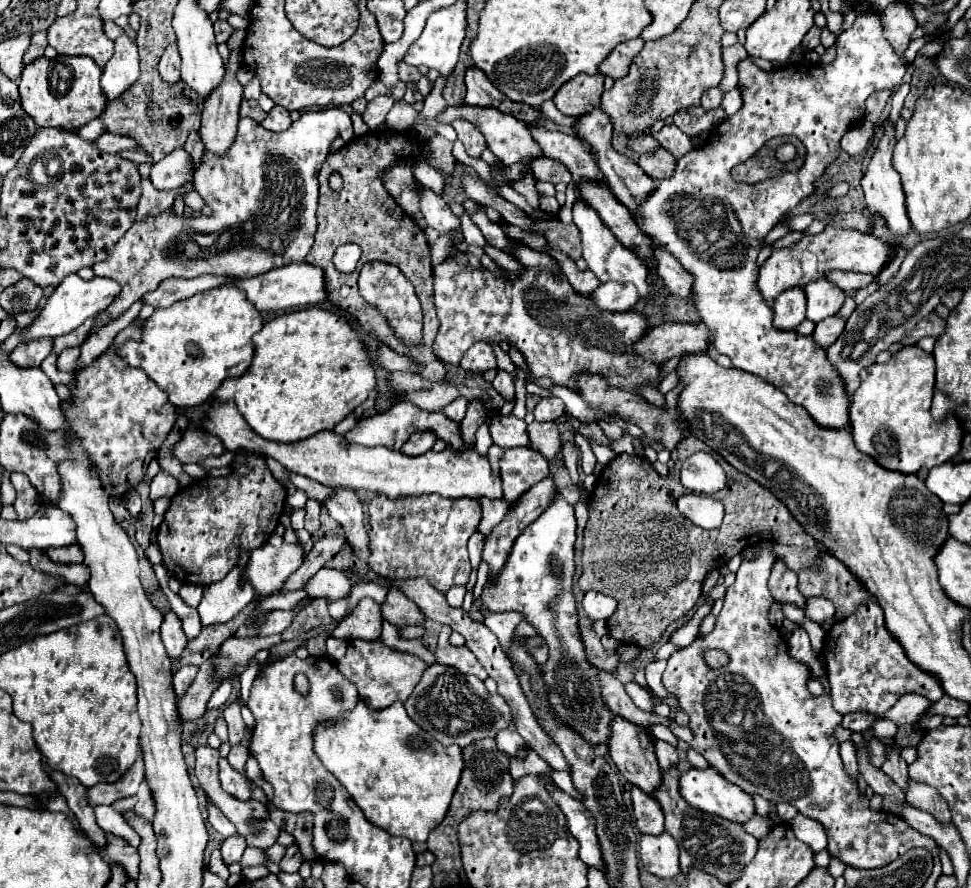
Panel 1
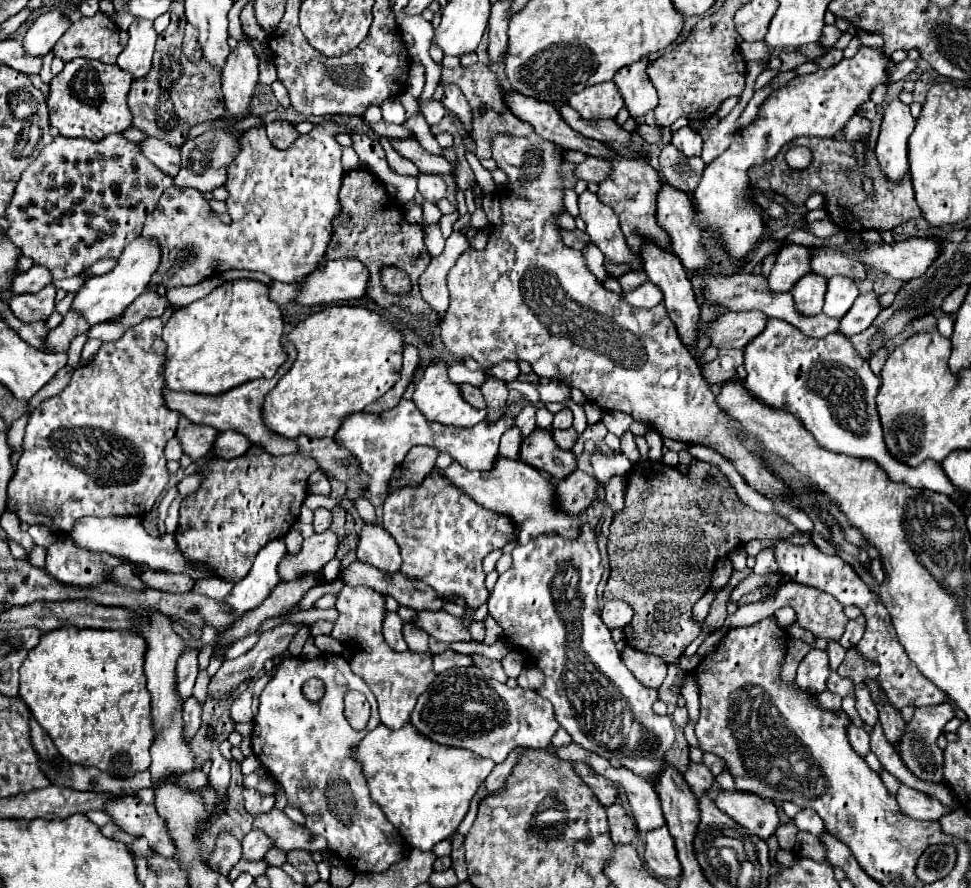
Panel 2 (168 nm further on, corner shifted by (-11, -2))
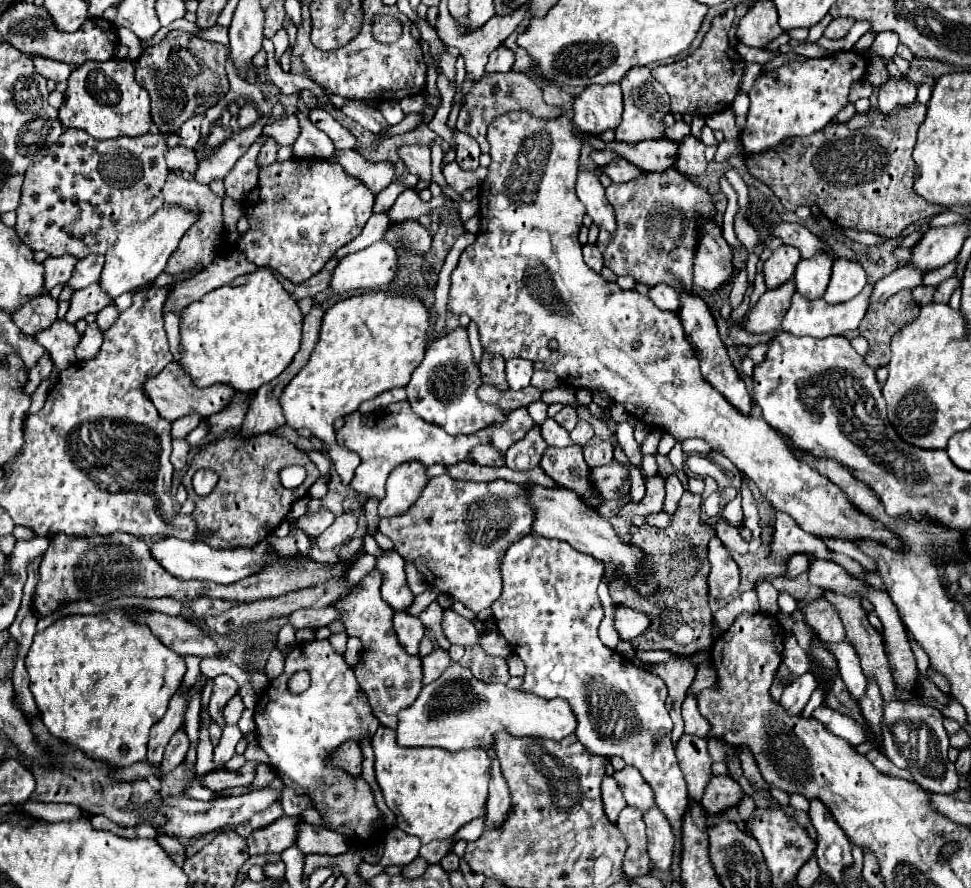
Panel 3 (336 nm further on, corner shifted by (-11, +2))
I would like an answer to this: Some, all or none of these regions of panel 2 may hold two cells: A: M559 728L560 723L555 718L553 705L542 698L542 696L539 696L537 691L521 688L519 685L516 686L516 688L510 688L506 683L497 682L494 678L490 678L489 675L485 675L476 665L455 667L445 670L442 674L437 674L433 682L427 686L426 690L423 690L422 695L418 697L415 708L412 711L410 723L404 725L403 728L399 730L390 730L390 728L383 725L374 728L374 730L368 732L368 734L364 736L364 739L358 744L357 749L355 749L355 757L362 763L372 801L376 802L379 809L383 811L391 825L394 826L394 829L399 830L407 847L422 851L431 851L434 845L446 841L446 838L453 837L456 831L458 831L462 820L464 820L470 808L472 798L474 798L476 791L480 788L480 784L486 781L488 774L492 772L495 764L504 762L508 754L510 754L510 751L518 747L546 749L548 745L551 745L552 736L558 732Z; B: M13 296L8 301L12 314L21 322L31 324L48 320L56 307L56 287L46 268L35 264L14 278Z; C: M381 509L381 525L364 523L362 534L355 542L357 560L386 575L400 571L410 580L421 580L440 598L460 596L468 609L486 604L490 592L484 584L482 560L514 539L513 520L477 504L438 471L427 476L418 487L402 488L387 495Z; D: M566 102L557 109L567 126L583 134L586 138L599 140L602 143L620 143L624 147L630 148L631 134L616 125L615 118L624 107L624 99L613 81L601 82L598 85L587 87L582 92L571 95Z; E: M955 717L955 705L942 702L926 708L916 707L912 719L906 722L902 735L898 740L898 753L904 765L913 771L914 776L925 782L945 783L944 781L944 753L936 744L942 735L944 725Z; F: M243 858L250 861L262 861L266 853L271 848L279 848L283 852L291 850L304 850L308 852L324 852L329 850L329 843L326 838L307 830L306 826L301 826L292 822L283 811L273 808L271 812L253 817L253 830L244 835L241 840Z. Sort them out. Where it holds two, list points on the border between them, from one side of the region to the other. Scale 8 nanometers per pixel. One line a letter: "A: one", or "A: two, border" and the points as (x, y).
A: two, border (410, 723), (419, 733), (431, 741), (470, 749), (479, 756), (490, 758), (495, 763)
B: two, border (52, 284), (50, 283), (38, 291), (13, 295)
C: two, border (381, 525), (399, 549), (401, 557), (399, 570)
D: two, border (567, 102), (584, 119), (610, 118), (614, 120)
E: one
F: two, border (253, 829), (264, 832), (275, 846)

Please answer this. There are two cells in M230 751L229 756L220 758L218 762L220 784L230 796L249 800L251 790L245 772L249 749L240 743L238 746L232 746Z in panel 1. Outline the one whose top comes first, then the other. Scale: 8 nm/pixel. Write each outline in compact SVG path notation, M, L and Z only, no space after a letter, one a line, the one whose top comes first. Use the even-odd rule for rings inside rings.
M240 743L238 746L232 746L230 751L229 756L226 757L227 761L232 768L246 777L245 766L249 754L248 747Z
M220 758L218 762L219 779L224 792L230 796L234 796L239 800L249 800L251 796L250 785L248 778L242 776L231 767L227 758Z

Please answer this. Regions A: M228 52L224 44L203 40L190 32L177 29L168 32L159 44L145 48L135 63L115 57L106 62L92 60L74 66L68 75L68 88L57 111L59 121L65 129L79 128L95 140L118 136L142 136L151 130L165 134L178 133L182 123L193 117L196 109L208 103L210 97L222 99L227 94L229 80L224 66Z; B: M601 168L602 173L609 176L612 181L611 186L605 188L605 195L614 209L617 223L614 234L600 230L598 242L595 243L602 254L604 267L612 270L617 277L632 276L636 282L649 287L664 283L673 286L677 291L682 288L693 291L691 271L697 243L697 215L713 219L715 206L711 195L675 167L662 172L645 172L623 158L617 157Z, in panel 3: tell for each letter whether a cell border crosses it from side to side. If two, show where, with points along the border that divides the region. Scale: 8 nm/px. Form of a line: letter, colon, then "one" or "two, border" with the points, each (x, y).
A: two, border (135, 63), (134, 79), (146, 91), (149, 97), (152, 129)
B: two, border (641, 171), (632, 179), (612, 183)

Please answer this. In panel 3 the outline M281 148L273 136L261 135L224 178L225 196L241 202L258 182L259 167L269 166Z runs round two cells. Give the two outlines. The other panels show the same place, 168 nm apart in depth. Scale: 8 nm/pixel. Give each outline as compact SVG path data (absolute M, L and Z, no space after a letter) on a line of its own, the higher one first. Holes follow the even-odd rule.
M261 135L254 145L250 146L244 156L238 159L234 168L224 178L225 196L241 202L258 182L257 156L260 147L267 140L267 135Z
M267 136L267 140L262 144L257 156L258 167L269 166L274 163L277 158L279 149L281 148L273 136Z

